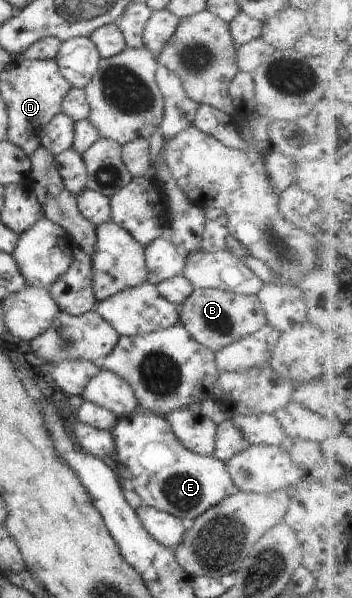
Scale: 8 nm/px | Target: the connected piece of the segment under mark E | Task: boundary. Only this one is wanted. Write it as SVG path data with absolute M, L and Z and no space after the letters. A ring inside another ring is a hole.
M137 409L130 416L119 419L111 432L115 442L114 458L125 467L130 478L127 487L133 490L144 505L150 505L159 511L177 516L179 519L194 520L209 508L216 506L224 498L236 494L239 488L232 482L226 465L210 455L199 455L188 450L172 434L172 429L166 419L154 413Z

